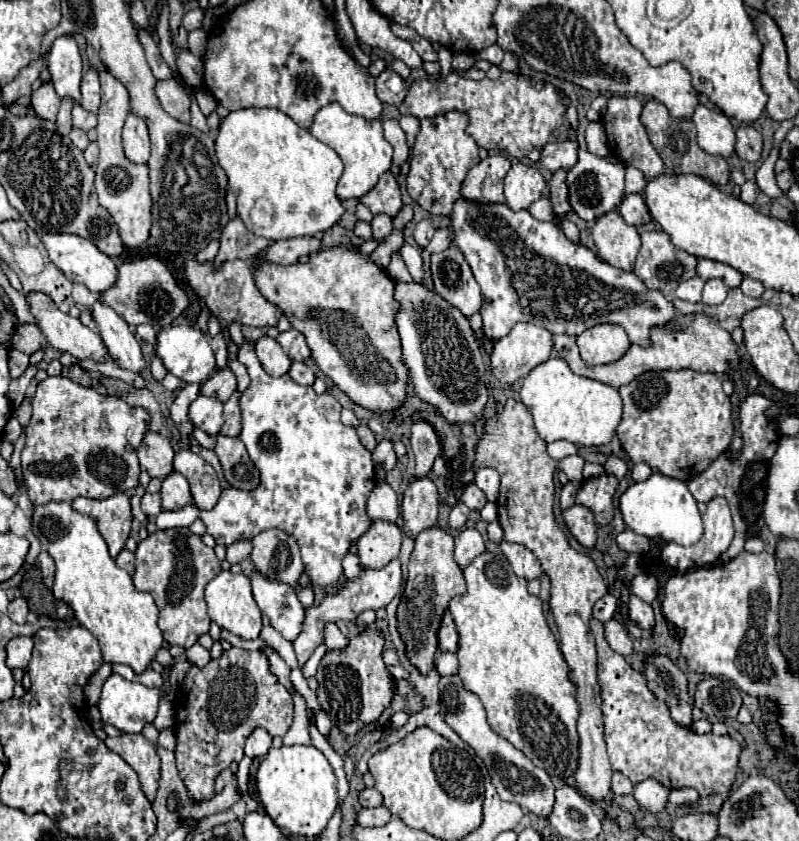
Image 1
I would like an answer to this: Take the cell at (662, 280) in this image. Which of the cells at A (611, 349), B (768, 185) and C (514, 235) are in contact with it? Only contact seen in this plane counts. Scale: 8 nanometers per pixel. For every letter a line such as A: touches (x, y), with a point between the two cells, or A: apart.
A: apart
B: apart
C: touches (648, 287)

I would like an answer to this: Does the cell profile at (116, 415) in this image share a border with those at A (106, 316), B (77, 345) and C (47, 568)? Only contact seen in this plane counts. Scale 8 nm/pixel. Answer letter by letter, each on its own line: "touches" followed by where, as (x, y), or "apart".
A: apart
B: apart
C: apart

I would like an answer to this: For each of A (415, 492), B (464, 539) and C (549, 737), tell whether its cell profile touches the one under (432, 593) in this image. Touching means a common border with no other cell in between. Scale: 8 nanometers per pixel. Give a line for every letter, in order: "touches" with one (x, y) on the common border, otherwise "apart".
A: touches (424, 530)
B: touches (454, 557)
C: touches (459, 594)

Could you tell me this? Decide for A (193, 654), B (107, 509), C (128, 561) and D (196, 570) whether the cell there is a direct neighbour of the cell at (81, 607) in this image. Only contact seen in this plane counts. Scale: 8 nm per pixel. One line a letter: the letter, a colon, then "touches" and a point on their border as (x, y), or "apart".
A: apart
B: touches (96, 528)
C: touches (122, 568)
D: touches (154, 602)

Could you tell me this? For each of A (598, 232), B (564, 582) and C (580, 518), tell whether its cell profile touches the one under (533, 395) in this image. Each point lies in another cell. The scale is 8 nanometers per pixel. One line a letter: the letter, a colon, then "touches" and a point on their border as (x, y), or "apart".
A: apart
B: touches (533, 422)
C: apart

